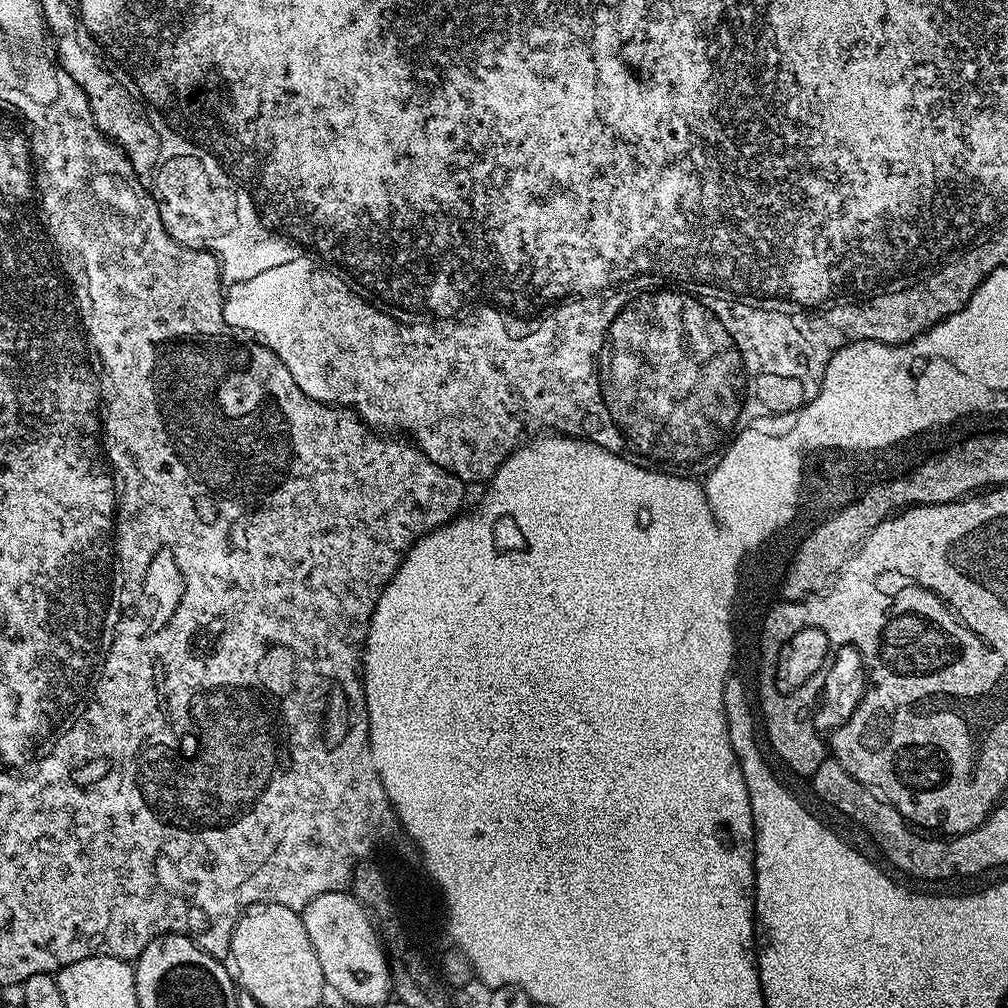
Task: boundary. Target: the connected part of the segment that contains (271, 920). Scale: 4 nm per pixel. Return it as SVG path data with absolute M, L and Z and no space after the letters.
M252 904L236 918L236 925L231 934L231 963L236 971L236 978L243 991L255 998L261 1006L267 1004L294 1004L304 1006L304 956L314 956L306 934L303 915L290 906L277 904Z

